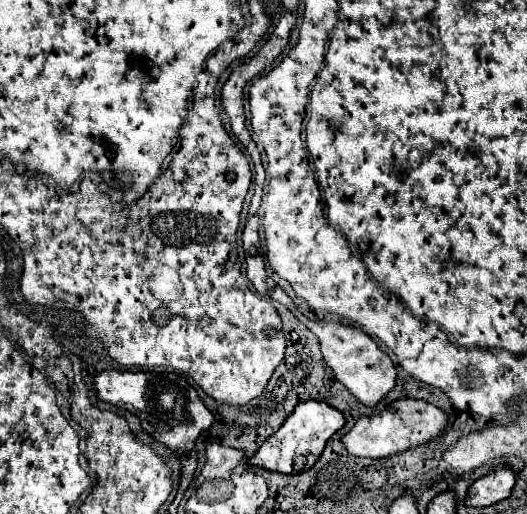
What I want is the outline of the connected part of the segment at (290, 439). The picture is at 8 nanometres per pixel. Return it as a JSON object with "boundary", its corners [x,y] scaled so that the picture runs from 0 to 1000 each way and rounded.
{"boundary":[[[577,780],[565,784],[562,796],[543,811],[543,819],[535,823],[535,831],[516,842],[482,881],[482,889],[471,893],[471,905],[486,905],[509,916],[528,916],[528,920],[543,920],[543,924],[558,924],[569,916],[588,912],[603,889],[615,877],[619,858],[653,827],[653,807],[626,792],[615,780]]]}

